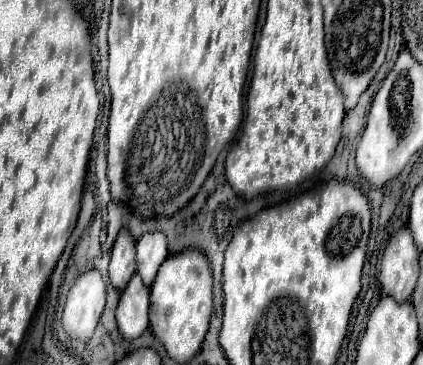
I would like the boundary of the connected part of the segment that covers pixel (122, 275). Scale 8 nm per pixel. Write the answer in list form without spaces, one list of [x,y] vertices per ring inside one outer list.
[[[121,229],[113,249],[111,249],[111,263],[109,263],[109,279],[115,289],[125,289],[131,275],[135,273],[135,239],[129,229]]]

